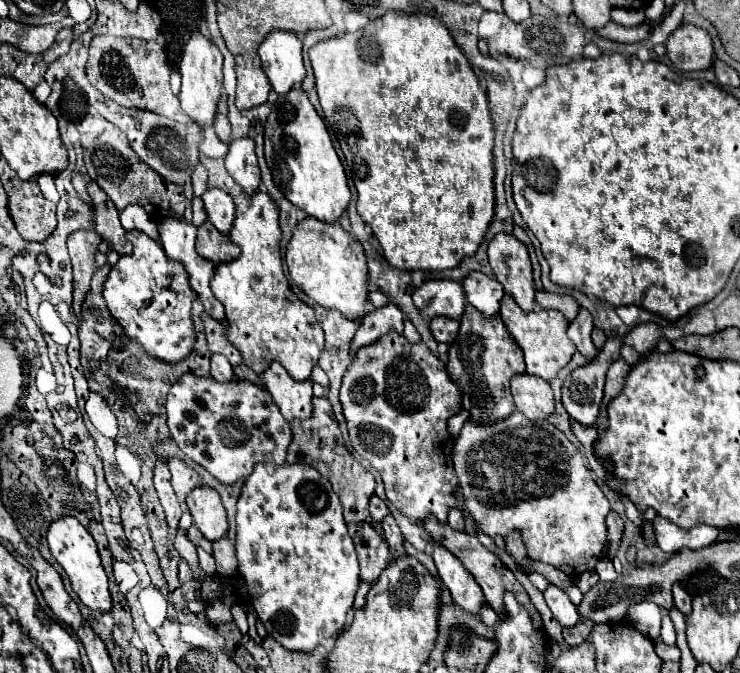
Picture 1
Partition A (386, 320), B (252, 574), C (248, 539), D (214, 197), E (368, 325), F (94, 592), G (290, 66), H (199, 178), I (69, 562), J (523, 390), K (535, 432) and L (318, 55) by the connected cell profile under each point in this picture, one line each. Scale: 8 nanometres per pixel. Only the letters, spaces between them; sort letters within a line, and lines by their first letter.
A E
B C
D
F I
G
H
J
K
L

